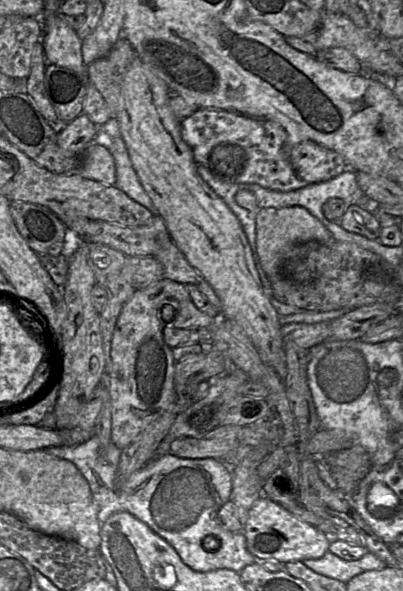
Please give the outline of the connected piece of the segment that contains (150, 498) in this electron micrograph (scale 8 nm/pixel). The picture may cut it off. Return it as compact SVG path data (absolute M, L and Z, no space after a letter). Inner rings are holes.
M104 373L99 385L106 389L108 398L94 428L98 437L92 436L76 446L50 447L43 450L54 457L72 462L78 468L87 480L98 506L100 523L103 524L118 512L129 512L173 546L181 560L197 572L217 569L240 572L246 566L255 563L256 559L248 551L244 535L226 531L218 524L218 511L230 500L232 492L232 471L223 460L187 459L165 454L133 472L127 480L117 481L116 472L122 449L111 439L110 375ZM209 536L220 542L215 551L207 549L212 546L211 540L208 540L205 547L205 539Z

